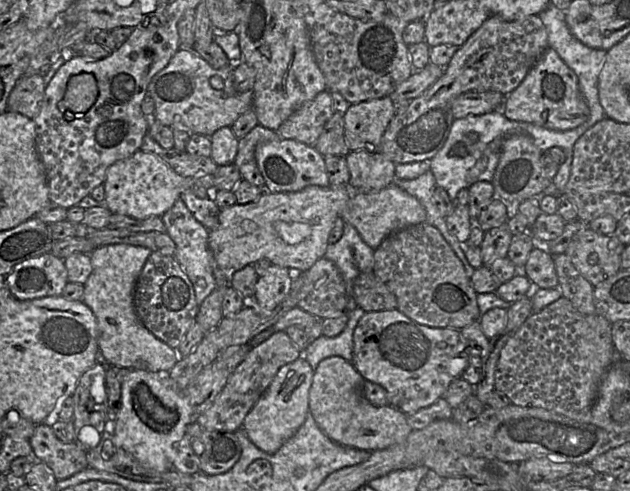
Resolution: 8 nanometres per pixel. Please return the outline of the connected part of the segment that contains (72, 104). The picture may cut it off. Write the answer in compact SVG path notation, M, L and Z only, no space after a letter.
M93 74L73 76L64 95L65 107L74 114L86 113L96 102L98 94L97 80Z

